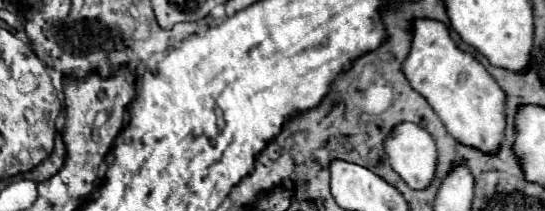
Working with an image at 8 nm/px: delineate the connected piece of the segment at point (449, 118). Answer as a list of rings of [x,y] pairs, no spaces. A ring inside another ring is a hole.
[[[415,19],[411,23],[413,39],[411,51],[403,61],[403,73],[409,85],[427,99],[445,129],[463,145],[479,147],[479,151],[493,155],[499,151],[505,131],[503,91],[485,67],[469,53],[455,47],[447,27],[435,19]]]

